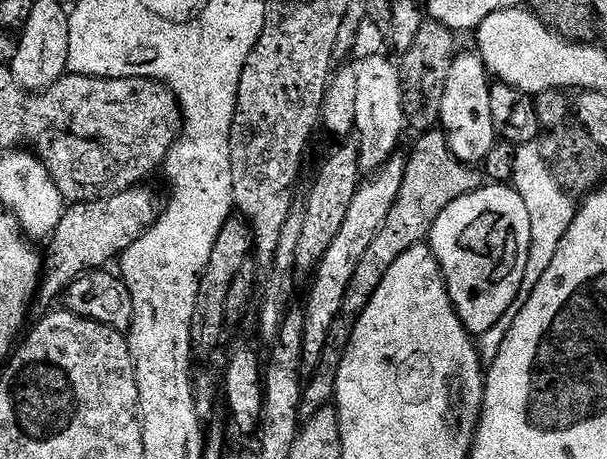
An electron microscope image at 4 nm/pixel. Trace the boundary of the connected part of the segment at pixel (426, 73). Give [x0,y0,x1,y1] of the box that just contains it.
[399,20,458,135]

